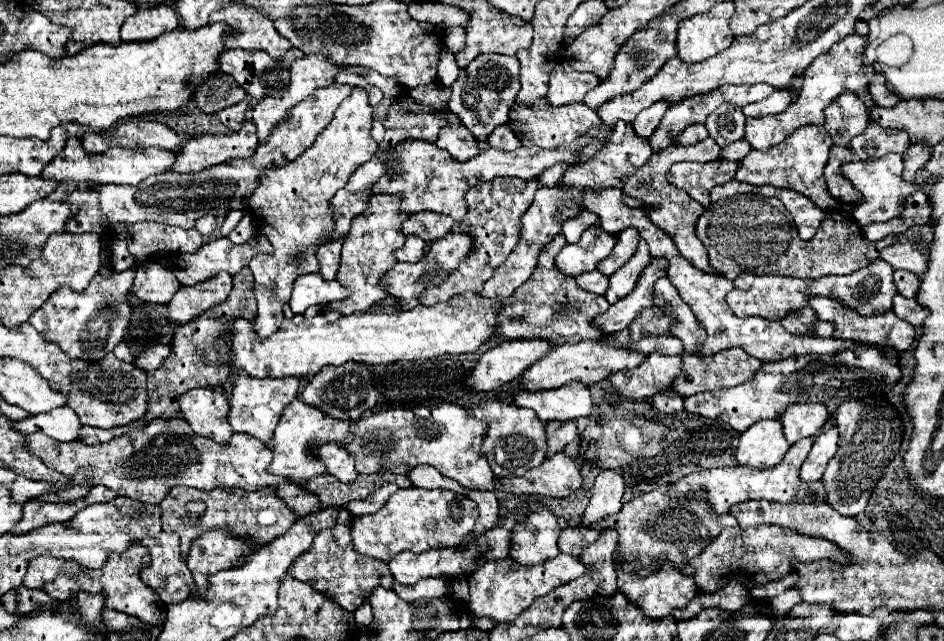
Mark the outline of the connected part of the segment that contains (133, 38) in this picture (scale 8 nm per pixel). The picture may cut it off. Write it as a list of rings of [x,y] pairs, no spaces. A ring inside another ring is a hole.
[[[158,4],[152,8],[140,8],[136,14],[128,16],[122,24],[122,42],[146,42],[154,40],[164,32],[178,26],[178,16],[172,6]]]

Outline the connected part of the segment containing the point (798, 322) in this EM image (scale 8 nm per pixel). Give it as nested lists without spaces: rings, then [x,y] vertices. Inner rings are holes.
[[[804,308],[802,314],[796,316],[784,316],[784,320],[780,320],[780,324],[792,332],[792,334],[810,334],[812,332],[812,324],[816,320],[816,312],[812,308]]]

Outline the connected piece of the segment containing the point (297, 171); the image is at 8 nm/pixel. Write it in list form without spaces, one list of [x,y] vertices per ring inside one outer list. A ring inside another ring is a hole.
[[[354,86],[350,98],[346,98],[340,108],[334,112],[334,120],[324,128],[324,132],[320,132],[320,136],[316,138],[316,142],[304,152],[300,154],[296,160],[290,160],[282,166],[272,166],[266,168],[260,174],[260,184],[256,188],[256,192],[248,198],[248,206],[252,210],[252,218],[256,224],[260,224],[264,236],[270,240],[270,244],[274,246],[274,254],[258,254],[250,260],[250,270],[254,274],[256,280],[256,300],[258,300],[258,316],[254,320],[256,332],[266,338],[272,332],[276,332],[284,320],[282,314],[282,306],[284,302],[290,300],[290,292],[292,292],[292,282],[300,276],[300,274],[310,274],[310,272],[318,272],[318,260],[316,260],[316,250],[318,250],[318,238],[328,238],[332,234],[334,222],[332,222],[332,214],[328,210],[328,200],[336,194],[338,188],[342,188],[350,174],[364,162],[368,162],[372,158],[372,154],[376,152],[378,144],[374,142],[374,138],[370,136],[372,130],[372,122],[374,122],[374,114],[372,114],[372,106],[368,104],[368,94],[364,88]],[[294,254],[306,254],[300,256],[300,262],[294,262]]]

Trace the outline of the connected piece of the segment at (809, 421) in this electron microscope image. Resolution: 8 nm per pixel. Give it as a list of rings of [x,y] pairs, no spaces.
[[[790,404],[784,416],[778,416],[782,422],[784,436],[790,444],[804,436],[820,434],[820,428],[828,420],[830,412],[824,404]]]

